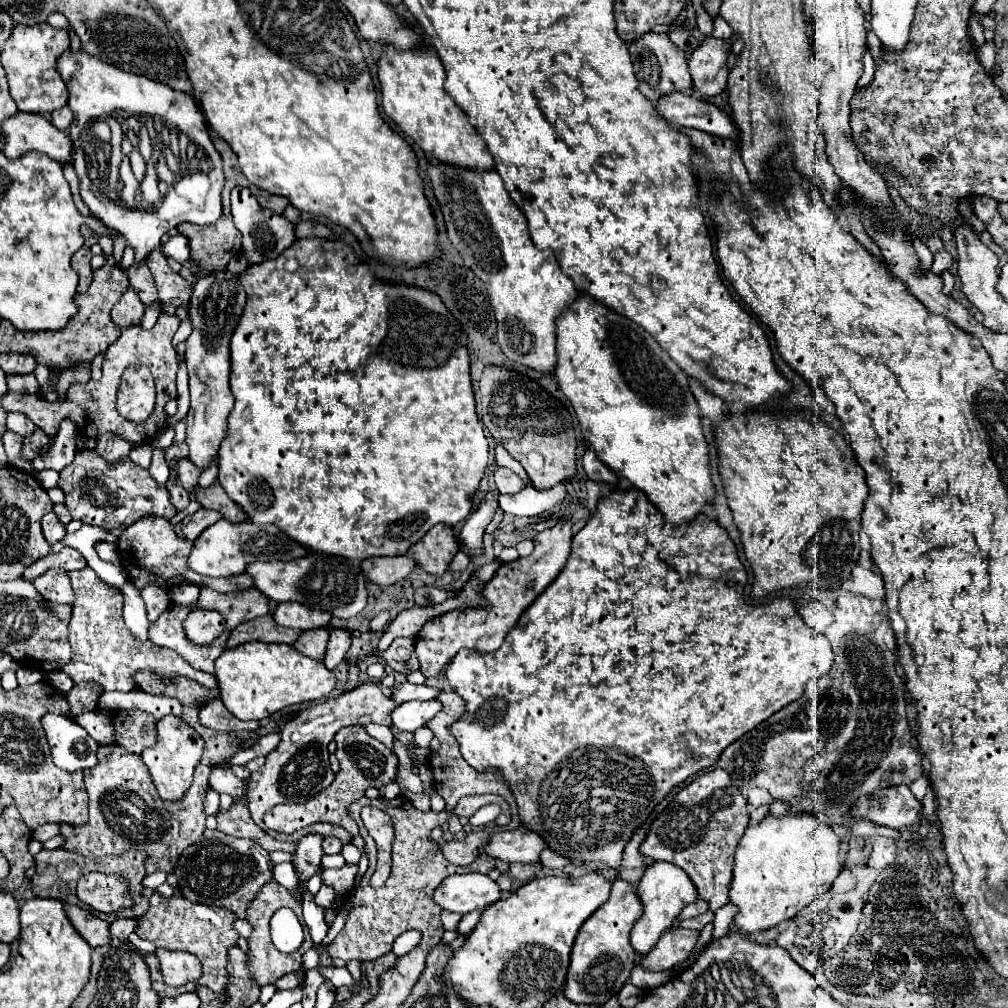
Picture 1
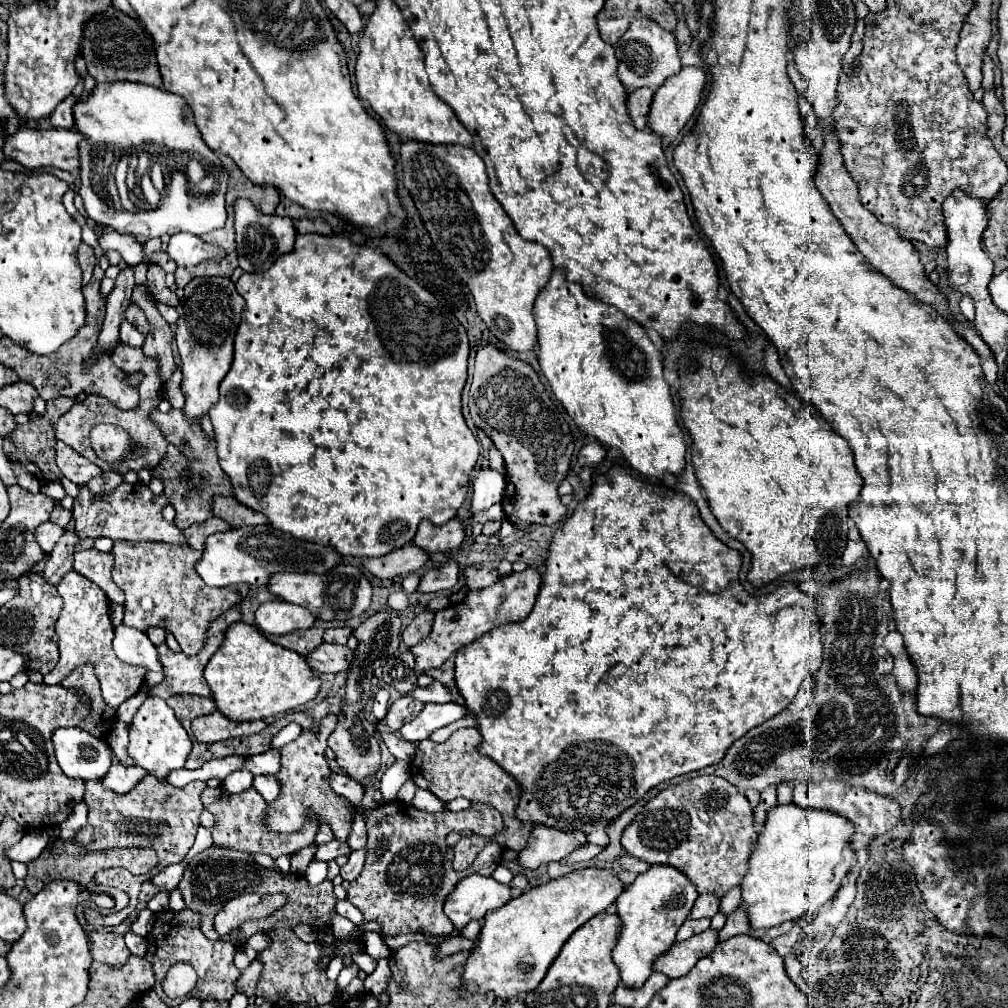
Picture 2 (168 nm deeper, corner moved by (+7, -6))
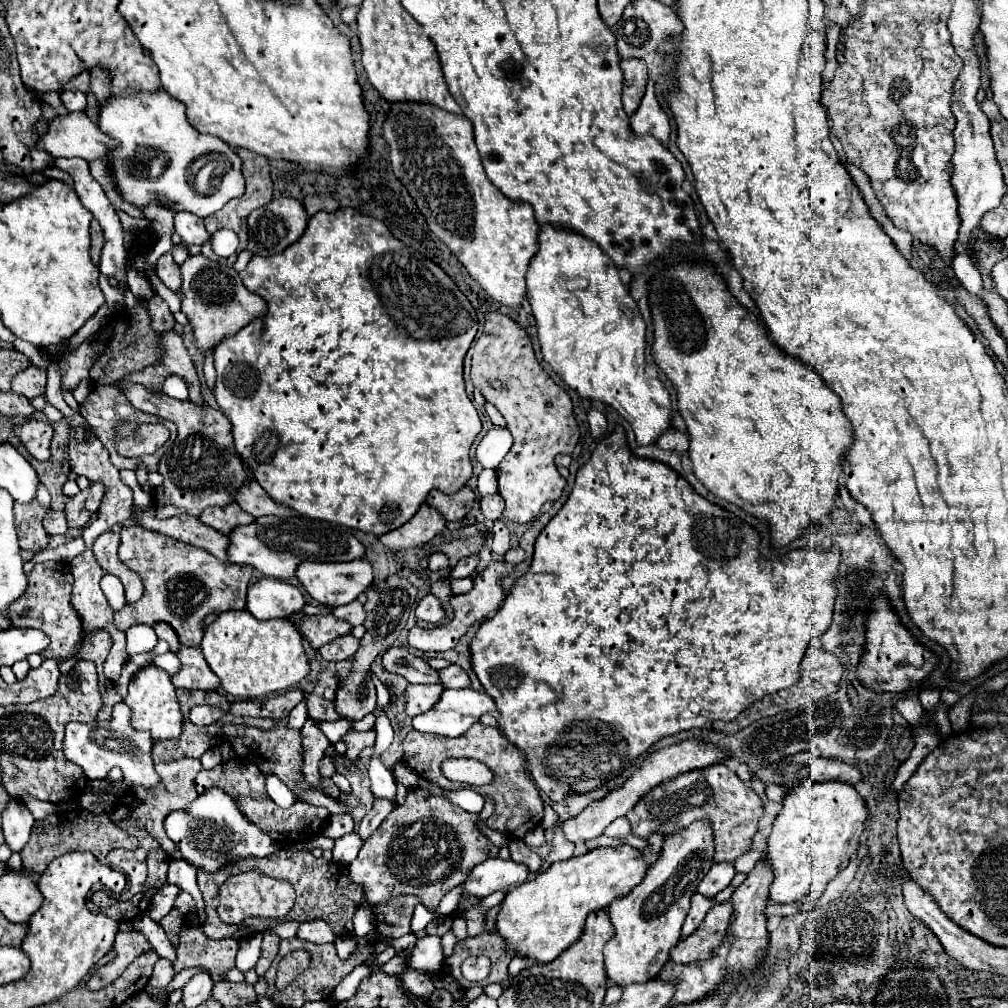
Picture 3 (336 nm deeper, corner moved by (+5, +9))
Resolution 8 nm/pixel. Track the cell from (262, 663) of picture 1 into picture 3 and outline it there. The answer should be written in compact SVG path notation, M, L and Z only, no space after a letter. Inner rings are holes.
M246 610L218 614L218 618L204 630L200 650L210 670L220 678L222 688L244 700L264 698L266 694L294 688L310 672L302 638L288 618L258 622Z

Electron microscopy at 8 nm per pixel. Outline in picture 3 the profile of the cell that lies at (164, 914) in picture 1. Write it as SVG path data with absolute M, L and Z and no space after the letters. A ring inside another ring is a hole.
M184 924L180 932L180 944L176 948L176 964L174 972L192 966L204 966L210 970L214 978L224 974L226 970L234 968L234 958L238 952L236 940L208 940L202 928L192 924Z

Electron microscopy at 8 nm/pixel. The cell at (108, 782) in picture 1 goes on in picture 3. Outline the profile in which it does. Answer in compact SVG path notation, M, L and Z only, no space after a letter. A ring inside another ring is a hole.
M180 758L180 760L172 760L172 762L164 762L164 764L156 764L156 772L162 776L162 784L158 788L154 788L154 792L146 792L144 796L136 790L132 790L130 794L126 794L122 800L118 800L114 812L110 814L110 818L124 828L126 832L130 832L132 836L136 836L140 840L140 846L144 848L144 852L150 850L158 850L162 848L164 852L172 854L178 850L178 846L174 846L174 842L166 836L164 832L164 818L178 808L186 808L186 804L190 804L192 800L198 798L198 792L194 788L194 778L196 774L202 770L200 760L196 758Z

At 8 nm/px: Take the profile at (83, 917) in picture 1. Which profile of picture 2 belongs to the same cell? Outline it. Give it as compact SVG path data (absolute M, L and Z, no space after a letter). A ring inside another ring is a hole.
M90 931L90 951L96 961L108 963L108 965L120 965L124 959L128 959L130 951L124 945L124 937L116 933L100 933L100 931Z

